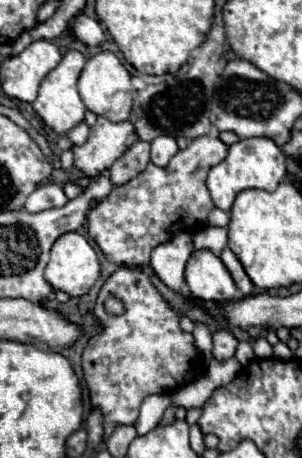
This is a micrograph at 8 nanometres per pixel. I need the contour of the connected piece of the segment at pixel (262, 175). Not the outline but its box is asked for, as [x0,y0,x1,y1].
[206,137,286,211]

